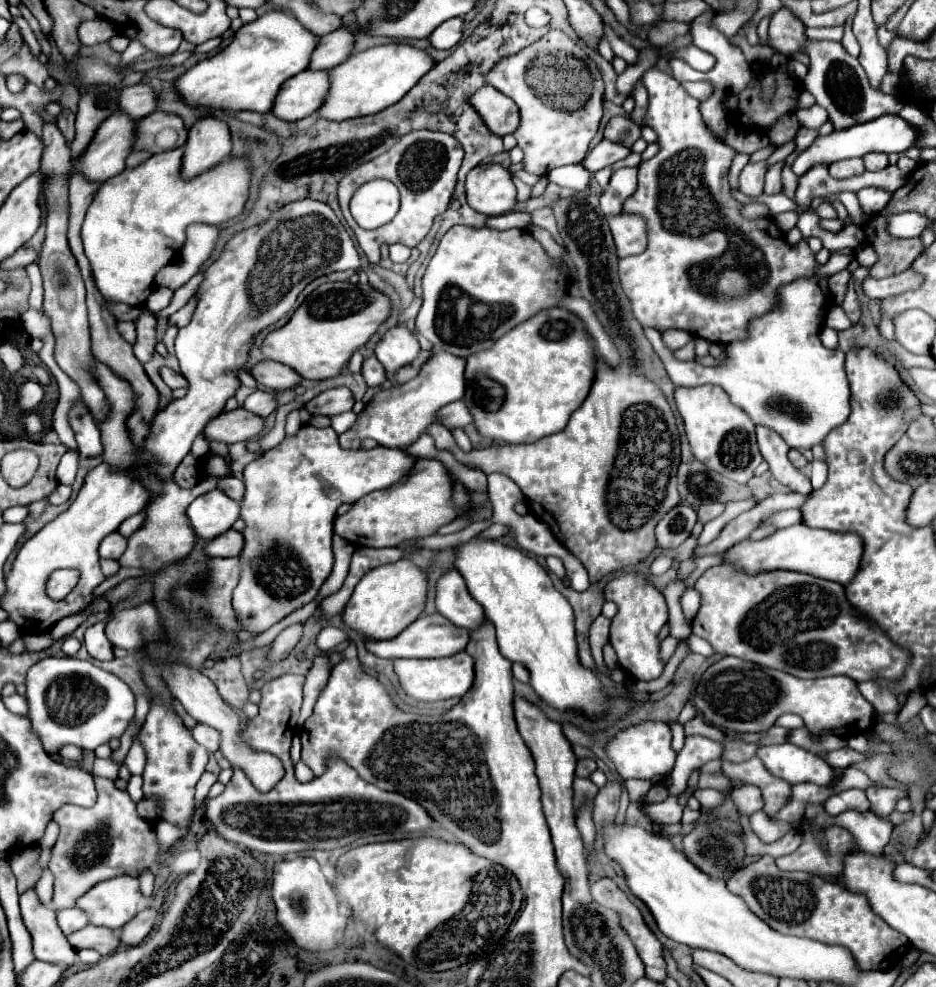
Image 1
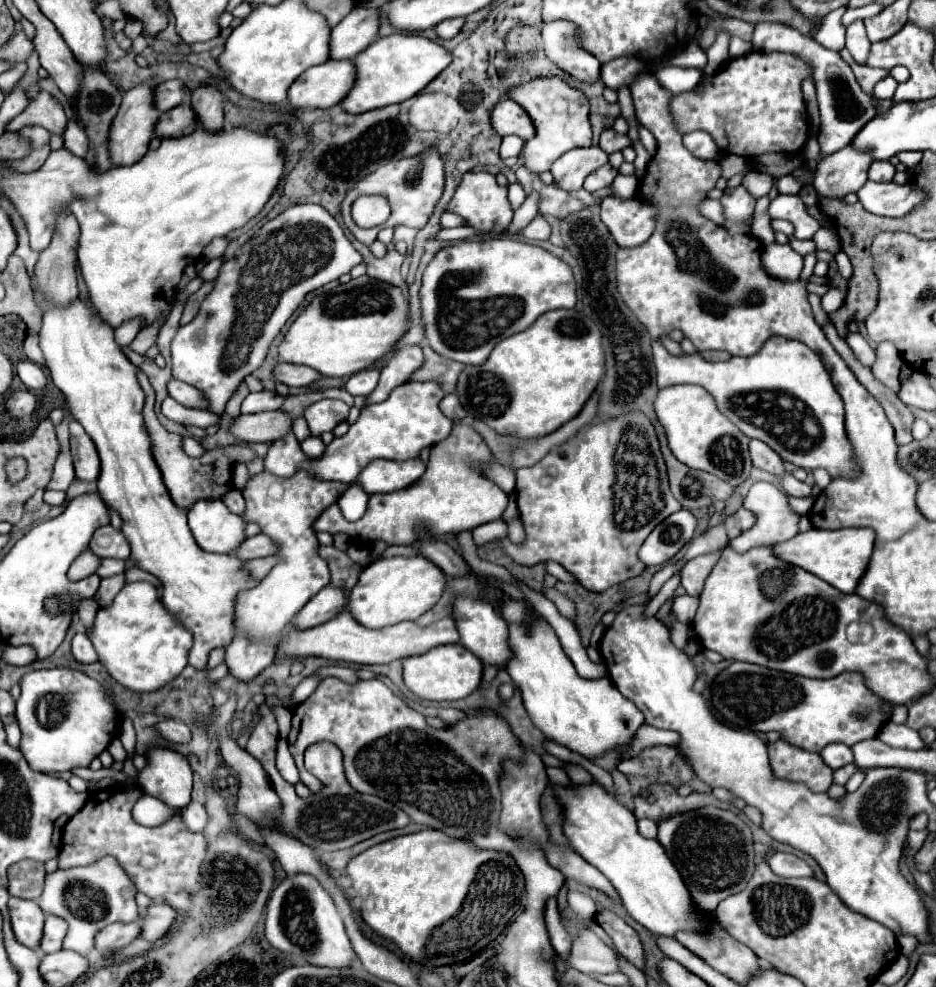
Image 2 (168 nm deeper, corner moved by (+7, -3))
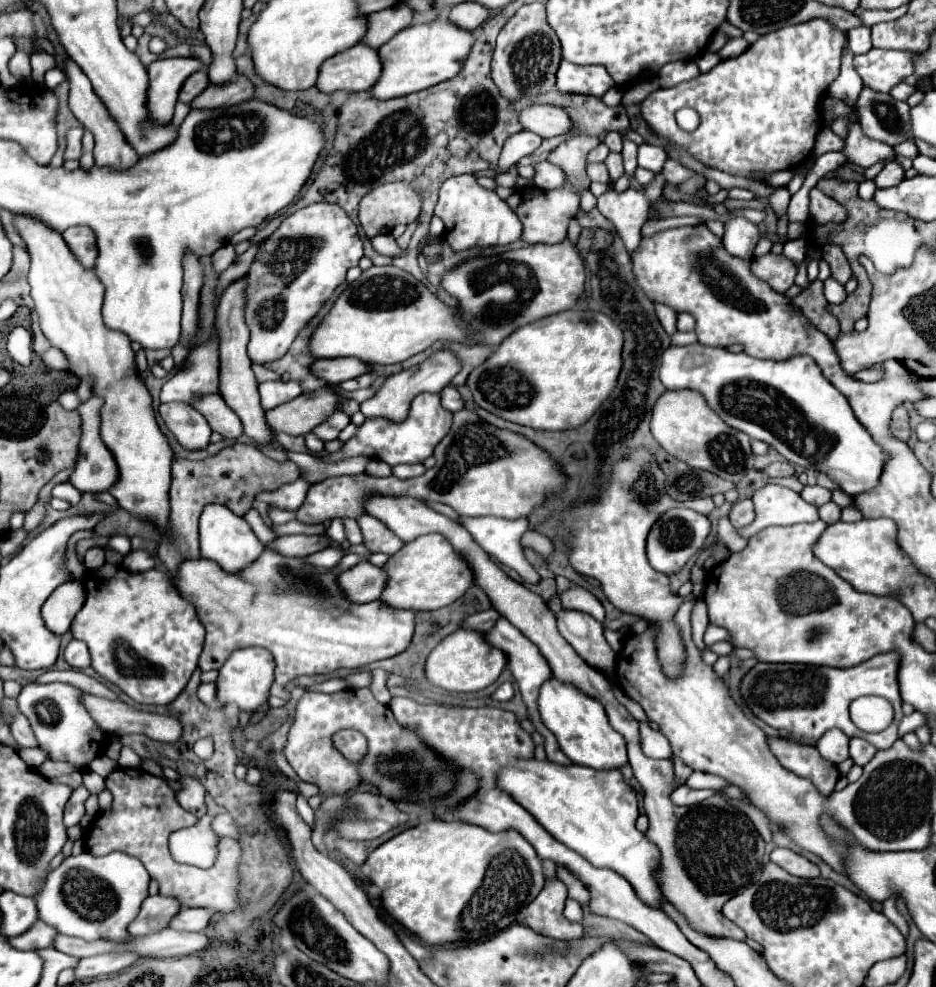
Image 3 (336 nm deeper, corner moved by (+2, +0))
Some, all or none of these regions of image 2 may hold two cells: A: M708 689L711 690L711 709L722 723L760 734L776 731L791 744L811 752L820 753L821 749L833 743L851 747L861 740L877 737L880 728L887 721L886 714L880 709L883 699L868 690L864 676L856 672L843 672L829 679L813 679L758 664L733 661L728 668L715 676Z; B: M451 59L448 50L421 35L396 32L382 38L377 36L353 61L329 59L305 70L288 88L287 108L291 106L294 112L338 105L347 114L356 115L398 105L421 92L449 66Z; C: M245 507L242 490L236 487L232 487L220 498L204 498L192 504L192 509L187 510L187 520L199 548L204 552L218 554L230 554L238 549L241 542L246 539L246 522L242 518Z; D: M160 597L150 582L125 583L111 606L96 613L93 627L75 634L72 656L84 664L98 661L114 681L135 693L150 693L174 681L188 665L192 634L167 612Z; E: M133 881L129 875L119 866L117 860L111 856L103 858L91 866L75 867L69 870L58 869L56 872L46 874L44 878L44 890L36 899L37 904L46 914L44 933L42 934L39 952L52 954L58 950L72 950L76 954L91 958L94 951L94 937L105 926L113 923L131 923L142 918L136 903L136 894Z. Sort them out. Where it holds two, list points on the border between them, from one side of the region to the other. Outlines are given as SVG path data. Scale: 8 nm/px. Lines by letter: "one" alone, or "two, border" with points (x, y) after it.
A: one
B: two, border (352, 61), (352, 65), (355, 68), (355, 77), (348, 92), (338, 102), (338, 105)
C: two, border (220, 498), (231, 511), (241, 515)
D: two, border (85, 630), (84, 632), (96, 652), (98, 661)
E: two, border (47, 915), (54, 914), (58, 916), (68, 927), (62, 939), (62, 948)

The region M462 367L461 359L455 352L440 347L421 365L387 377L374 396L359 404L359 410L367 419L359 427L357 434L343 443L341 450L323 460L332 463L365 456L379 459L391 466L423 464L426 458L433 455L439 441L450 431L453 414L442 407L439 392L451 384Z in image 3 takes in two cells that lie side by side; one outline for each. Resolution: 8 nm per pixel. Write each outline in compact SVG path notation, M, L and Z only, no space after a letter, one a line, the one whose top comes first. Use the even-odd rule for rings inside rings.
M438 348L421 365L401 370L386 378L382 386L379 386L376 394L370 399L359 404L359 410L366 418L387 419L387 421L405 421L409 415L412 401L416 395L422 392L439 393L451 384L452 379L462 370L461 359L452 350Z
M422 392L414 397L409 415L405 421L392 422L387 419L367 418L350 441L343 443L341 450L323 458L329 463L356 456L375 458L395 466L400 464L423 464L426 458L433 455L434 448L444 439L452 426L453 414L444 409L439 393Z

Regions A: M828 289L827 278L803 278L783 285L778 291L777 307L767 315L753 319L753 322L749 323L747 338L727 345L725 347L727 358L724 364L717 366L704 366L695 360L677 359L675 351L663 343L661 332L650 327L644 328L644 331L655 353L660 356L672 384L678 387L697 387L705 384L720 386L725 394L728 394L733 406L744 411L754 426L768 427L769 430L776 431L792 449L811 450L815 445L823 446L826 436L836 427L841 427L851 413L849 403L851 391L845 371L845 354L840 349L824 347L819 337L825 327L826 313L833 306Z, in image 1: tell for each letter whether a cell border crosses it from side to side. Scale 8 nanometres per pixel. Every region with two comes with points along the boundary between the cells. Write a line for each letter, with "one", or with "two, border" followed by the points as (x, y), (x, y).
A: one

